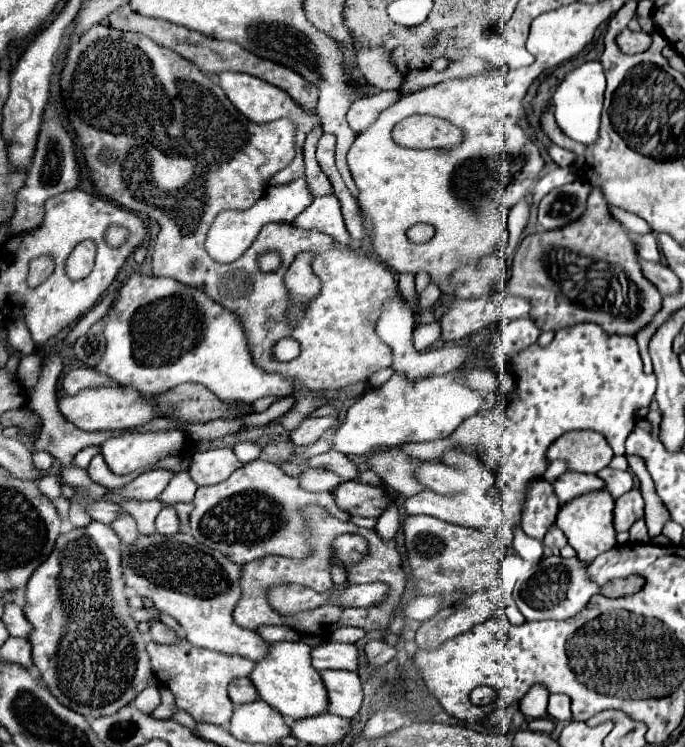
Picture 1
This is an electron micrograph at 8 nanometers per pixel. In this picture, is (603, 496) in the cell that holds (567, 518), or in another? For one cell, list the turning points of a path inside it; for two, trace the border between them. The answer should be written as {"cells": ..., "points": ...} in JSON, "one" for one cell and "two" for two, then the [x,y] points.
{"cells":"one","points":[[566,513],[583,502]]}

